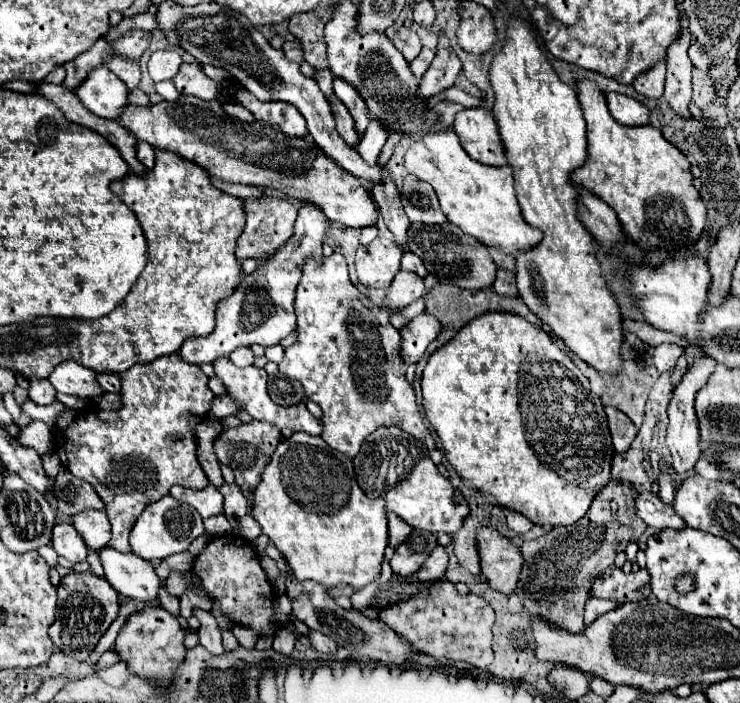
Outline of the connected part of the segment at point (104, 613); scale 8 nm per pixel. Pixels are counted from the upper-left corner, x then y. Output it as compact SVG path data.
M69 573L61 579L57 587L59 601L57 601L57 619L49 627L51 641L65 651L69 657L77 661L85 661L93 647L97 647L101 635L109 629L113 619L119 611L119 595L109 587L109 581L103 577L89 573Z

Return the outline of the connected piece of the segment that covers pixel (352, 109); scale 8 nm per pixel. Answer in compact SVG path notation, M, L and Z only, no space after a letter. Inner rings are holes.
M335 79L333 81L333 91L345 103L345 107L349 109L349 113L353 115L353 121L357 123L357 131L361 131L361 137L363 137L363 133L365 133L365 129L369 125L369 117L367 117L367 109L365 109L363 99L355 91L355 87L351 87L349 83L345 83L343 79Z

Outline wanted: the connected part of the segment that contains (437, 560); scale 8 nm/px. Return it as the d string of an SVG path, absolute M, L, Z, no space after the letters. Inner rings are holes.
M437 545L433 549L433 553L427 557L427 561L423 563L423 567L411 575L411 581L435 581L441 579L441 575L445 575L447 571L447 563L449 563L449 553L443 545Z

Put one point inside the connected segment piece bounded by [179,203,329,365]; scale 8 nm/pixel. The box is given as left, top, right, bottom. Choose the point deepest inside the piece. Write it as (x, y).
(260, 311)

